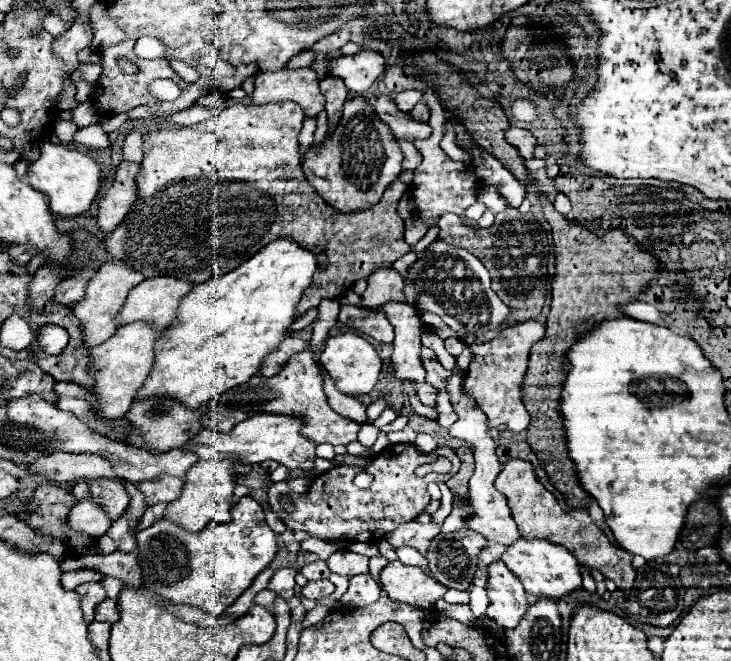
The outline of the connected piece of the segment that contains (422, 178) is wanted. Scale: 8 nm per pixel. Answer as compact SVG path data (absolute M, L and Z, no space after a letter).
M430 84L422 96L422 102L430 108L430 126L432 126L432 136L426 140L416 142L416 148L422 154L422 164L414 170L414 180L412 180L412 198L416 200L418 206L418 214L424 218L432 218L432 216L442 216L446 212L454 212L454 214L464 214L464 210L468 206L472 206L476 202L478 190L480 190L480 182L472 170L472 166L462 164L462 162L454 162L450 160L444 150L440 148L440 140L444 138L444 130L446 130L446 110L442 108L440 100L436 98L436 94L432 92Z

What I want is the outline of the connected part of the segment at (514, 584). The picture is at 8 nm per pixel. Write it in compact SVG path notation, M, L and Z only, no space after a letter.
M496 560L488 566L486 592L490 598L486 616L504 628L518 626L520 616L524 616L524 610L528 608L526 592L520 586L520 580L508 570L502 560Z

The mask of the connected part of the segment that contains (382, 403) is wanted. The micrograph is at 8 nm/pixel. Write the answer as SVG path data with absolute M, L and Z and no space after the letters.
M378 398L372 404L368 404L368 408L366 408L366 422L364 424L372 424L386 408L390 408L390 402L386 402L384 398Z

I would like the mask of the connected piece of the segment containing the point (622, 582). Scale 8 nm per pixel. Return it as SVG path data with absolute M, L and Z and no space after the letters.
M510 458L502 466L502 472L496 478L496 490L500 490L506 496L508 506L512 510L512 518L516 520L522 538L526 540L544 538L548 542L562 544L576 556L578 564L586 564L588 568L598 568L606 578L614 580L618 588L626 590L632 586L636 576L636 570L632 568L632 556L624 548L612 544L598 526L594 524L586 526L584 522L574 520L574 516L560 506L556 496L542 486L530 462L524 462L520 458Z

